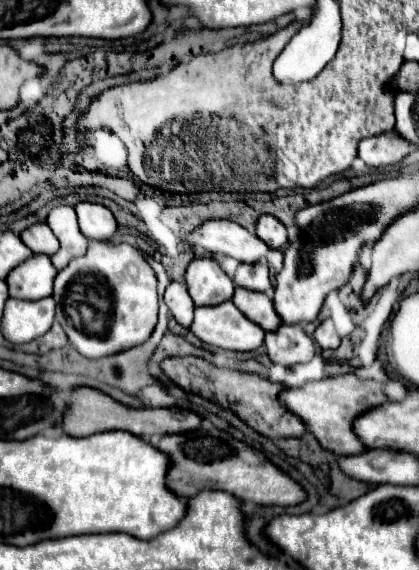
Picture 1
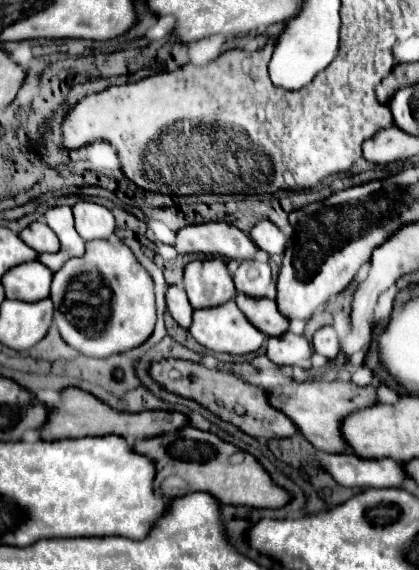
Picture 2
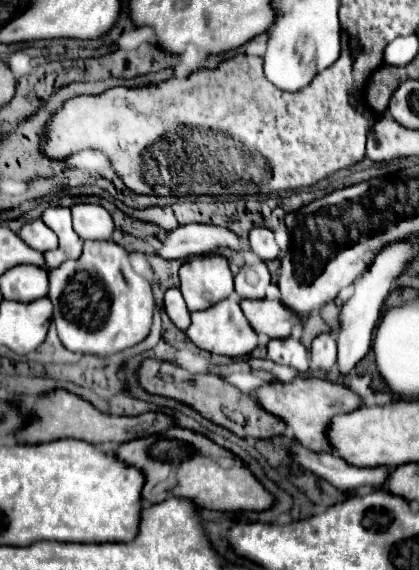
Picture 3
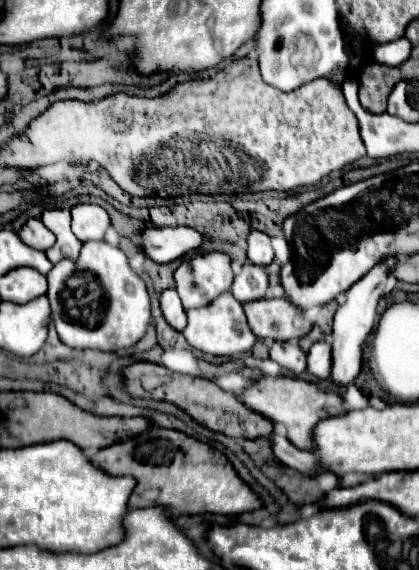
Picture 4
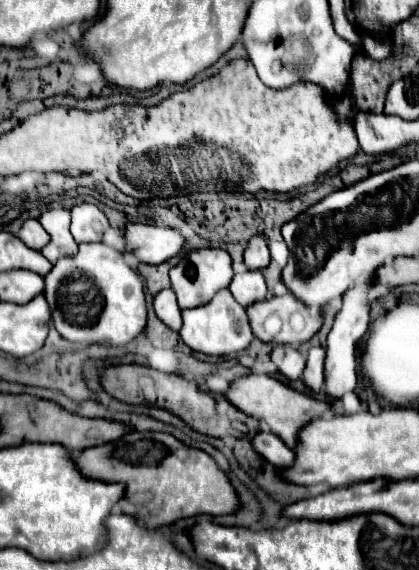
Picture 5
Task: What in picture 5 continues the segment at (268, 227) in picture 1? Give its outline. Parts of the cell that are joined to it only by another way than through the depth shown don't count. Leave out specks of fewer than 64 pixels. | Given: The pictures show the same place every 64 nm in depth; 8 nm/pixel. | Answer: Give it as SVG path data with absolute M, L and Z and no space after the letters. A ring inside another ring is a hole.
M252 236L246 252L244 252L244 262L252 270L262 270L270 264L270 248L262 236Z

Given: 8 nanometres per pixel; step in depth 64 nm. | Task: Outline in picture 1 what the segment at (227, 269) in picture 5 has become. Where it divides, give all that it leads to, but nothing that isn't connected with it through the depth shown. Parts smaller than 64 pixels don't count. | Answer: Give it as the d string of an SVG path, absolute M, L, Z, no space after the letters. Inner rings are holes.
M194 258L188 264L186 284L196 306L216 306L234 294L232 280L212 258Z

